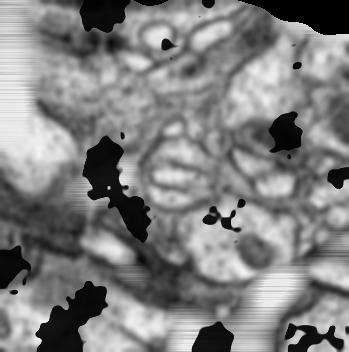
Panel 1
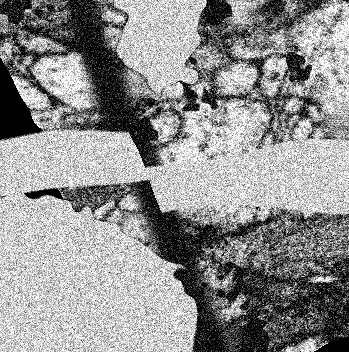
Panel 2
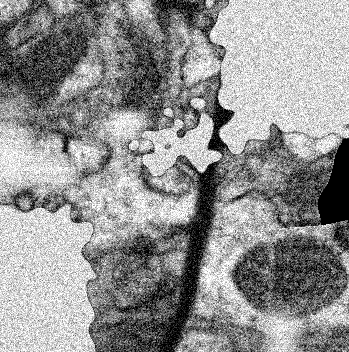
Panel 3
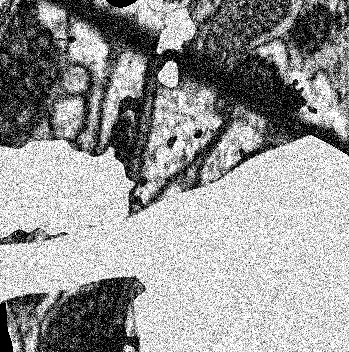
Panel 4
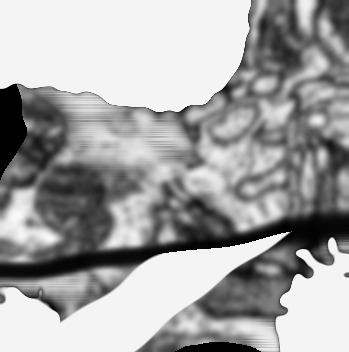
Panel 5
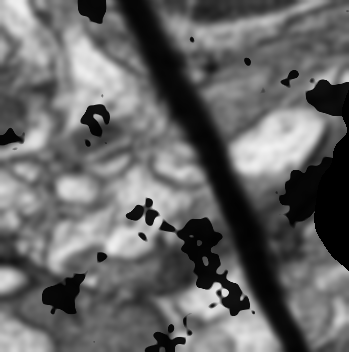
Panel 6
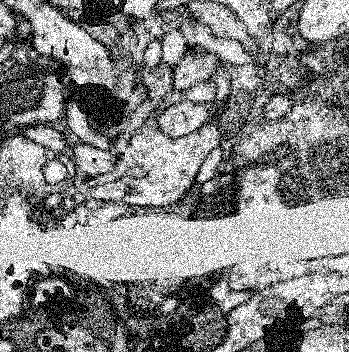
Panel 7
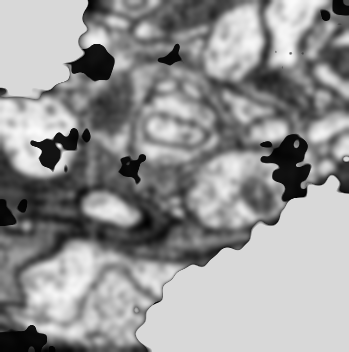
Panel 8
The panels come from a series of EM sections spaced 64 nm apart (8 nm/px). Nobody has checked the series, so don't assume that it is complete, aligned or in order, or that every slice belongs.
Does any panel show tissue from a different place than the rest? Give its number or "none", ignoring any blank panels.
4

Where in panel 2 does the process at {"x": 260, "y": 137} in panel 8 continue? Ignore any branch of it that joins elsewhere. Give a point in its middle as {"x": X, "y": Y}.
{"x": 236, "y": 79}

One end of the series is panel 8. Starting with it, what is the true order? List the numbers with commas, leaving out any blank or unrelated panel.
8, 1, 6, 7, 5, 3, 2

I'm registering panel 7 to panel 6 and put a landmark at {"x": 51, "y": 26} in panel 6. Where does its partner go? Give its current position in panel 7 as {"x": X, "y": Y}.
{"x": 28, "y": 23}

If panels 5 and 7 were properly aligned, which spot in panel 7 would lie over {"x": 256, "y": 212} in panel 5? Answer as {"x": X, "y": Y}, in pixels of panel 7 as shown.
{"x": 133, "y": 190}

